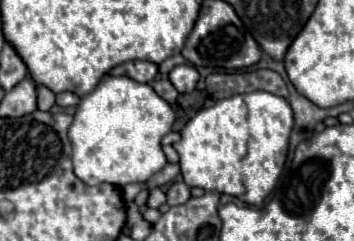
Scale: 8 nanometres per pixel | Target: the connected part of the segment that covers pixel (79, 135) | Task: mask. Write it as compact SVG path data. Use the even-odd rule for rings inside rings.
M109 74L103 76L97 88L81 98L73 116L73 124L69 126L69 140L73 146L71 160L75 176L89 186L103 182L115 186L127 186L133 182L149 180L155 172L159 172L167 164L165 154L161 150L161 138L167 132L171 132L173 122L175 122L173 108L149 84L135 82L127 76L109 76Z

